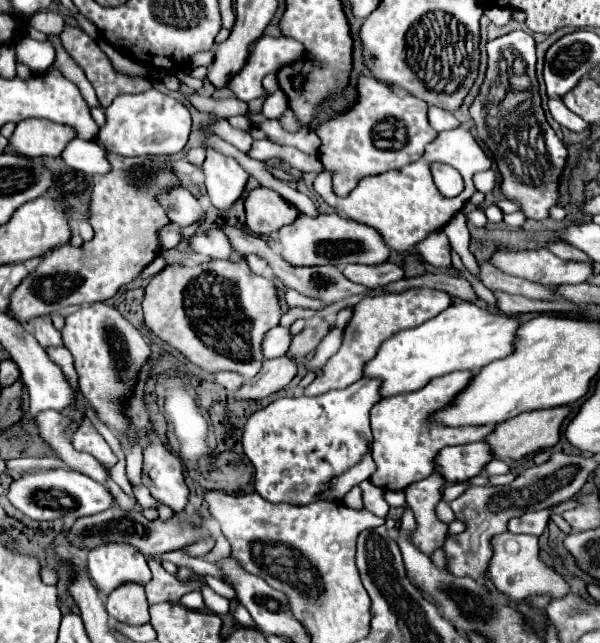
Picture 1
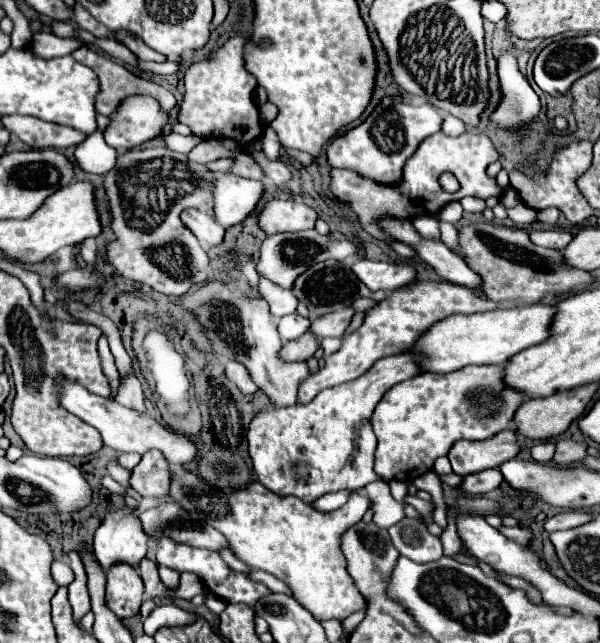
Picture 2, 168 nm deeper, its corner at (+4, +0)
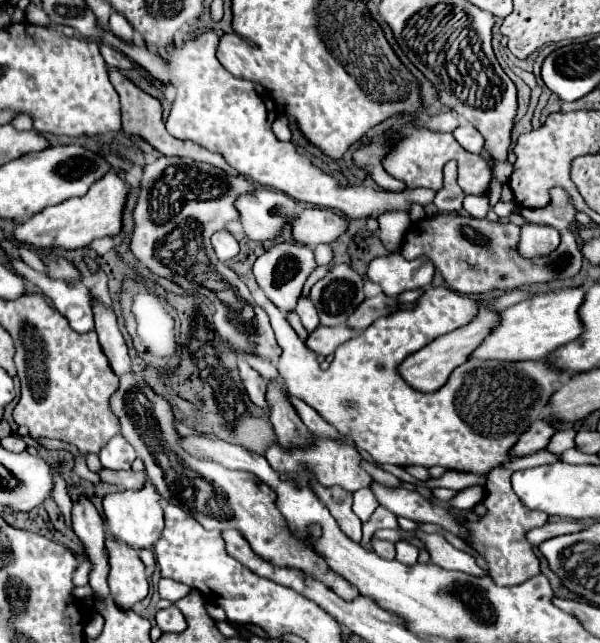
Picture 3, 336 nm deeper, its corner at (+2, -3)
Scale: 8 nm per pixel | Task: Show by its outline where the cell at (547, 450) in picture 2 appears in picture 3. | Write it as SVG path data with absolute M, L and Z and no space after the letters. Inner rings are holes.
M558 431L552 435L550 443L548 443L548 451L554 453L556 457L560 457L566 449L574 447L574 431Z

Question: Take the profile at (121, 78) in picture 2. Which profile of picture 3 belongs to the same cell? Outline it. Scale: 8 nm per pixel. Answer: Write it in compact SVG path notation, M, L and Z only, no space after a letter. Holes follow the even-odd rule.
M110 69L108 77L110 77L110 83L114 85L114 89L116 89L118 95L120 95L120 105L122 105L122 131L124 131L124 133L142 137L142 139L148 141L154 149L158 149L162 155L190 157L190 159L194 159L194 161L202 161L202 163L210 163L210 165L214 165L214 167L220 167L220 169L224 169L224 171L230 173L230 175L240 175L236 169L232 169L232 167L226 163L226 159L224 159L220 153L212 153L212 151L208 151L206 147L202 147L202 145L198 145L198 143L194 143L194 141L174 139L174 137L166 131L166 127L164 127L162 103L160 103L156 97L152 97L152 95L148 95L146 91L142 91L140 87L136 87L136 85L134 85L130 79L126 79L118 69Z

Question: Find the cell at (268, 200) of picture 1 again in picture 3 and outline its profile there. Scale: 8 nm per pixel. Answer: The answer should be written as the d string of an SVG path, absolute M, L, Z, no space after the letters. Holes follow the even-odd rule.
M302 209L292 221L292 237L304 245L332 243L346 229L346 219L328 209Z

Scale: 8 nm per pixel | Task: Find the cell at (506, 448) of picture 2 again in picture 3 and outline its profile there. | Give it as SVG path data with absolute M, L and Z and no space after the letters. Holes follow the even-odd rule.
M534 421L528 427L528 431L522 433L520 439L516 441L516 445L510 449L512 459L514 457L526 457L526 455L532 455L536 451L542 451L554 433L556 433L556 429L552 427L550 421Z

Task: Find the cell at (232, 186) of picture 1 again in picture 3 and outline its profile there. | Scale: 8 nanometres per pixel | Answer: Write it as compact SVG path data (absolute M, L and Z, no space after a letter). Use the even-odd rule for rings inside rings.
M256 185L254 191L240 195L234 201L240 213L244 235L256 241L272 241L278 237L282 227L296 217L298 205L286 193L270 187Z

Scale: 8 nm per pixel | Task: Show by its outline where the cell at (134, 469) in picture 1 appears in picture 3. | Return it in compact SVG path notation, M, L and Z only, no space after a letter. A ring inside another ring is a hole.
M98 269L96 275L99 277L99 281L96 284L95 288L91 289L91 292L101 303L103 303L107 307L111 307L113 302L110 298L107 288L108 278L106 274L102 271L102 269Z

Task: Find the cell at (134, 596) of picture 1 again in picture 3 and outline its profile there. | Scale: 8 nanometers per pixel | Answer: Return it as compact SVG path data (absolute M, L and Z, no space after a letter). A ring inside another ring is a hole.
M106 539L106 547L110 555L110 597L120 609L128 611L148 595L144 563L138 559L138 553L124 543Z

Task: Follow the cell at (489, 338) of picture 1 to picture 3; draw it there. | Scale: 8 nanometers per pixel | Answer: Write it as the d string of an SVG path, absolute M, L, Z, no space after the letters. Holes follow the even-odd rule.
M568 287L560 291L548 291L532 295L514 307L500 313L498 325L486 335L486 339L470 353L468 359L494 359L494 361L540 361L556 347L570 343L582 333L578 319L578 307L584 301L582 287Z

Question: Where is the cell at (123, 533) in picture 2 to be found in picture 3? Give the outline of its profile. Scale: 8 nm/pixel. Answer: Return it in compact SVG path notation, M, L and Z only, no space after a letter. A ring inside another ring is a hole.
M146 483L146 487L140 491L110 493L104 497L102 507L104 507L104 515L106 515L108 535L118 543L126 543L126 545L138 547L138 549L150 549L158 541L158 537L164 529L164 517L162 517L162 509L158 505L158 493L152 483Z

